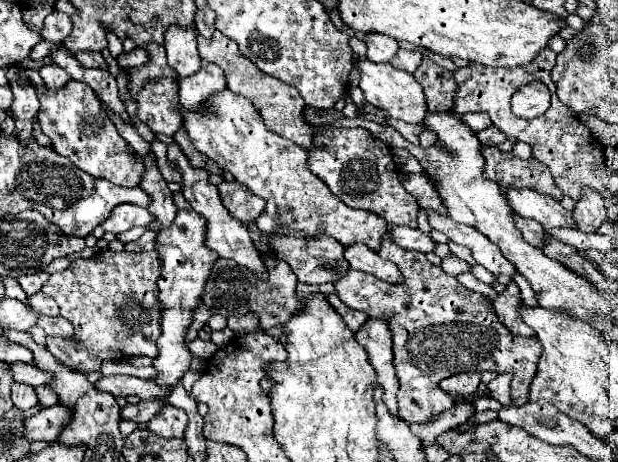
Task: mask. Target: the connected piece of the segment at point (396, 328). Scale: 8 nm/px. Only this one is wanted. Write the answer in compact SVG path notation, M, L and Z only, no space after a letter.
M387 235L387 239L383 239L383 255L403 271L405 281L401 285L389 285L377 281L373 275L349 269L347 275L335 283L335 293L351 309L361 309L369 317L389 319L395 355L393 365L399 377L397 415L407 423L419 425L437 421L441 413L453 407L451 397L439 383L445 377L467 371L513 373L511 399L513 405L523 405L539 365L541 343L537 339L513 337L499 323L493 307L487 307L481 293L463 287L441 267L429 263L423 253L397 247Z

